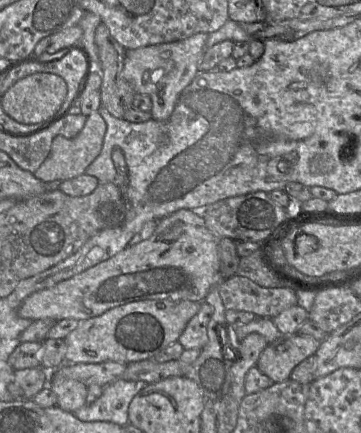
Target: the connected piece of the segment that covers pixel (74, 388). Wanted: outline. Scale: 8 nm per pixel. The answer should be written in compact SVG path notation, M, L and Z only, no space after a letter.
M52 377L48 385L57 397L56 406L60 409L74 413L86 405L87 386L77 380L64 377Z

